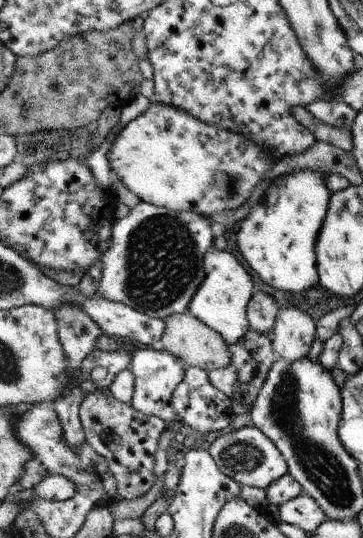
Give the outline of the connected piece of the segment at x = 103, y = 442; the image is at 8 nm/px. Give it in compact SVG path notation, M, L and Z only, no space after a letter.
M95 387L81 400L80 420L86 444L106 460L108 470L116 480L118 496L128 500L144 496L154 486L154 456L158 450L158 440L168 424L160 418L134 410L129 403L120 402Z

